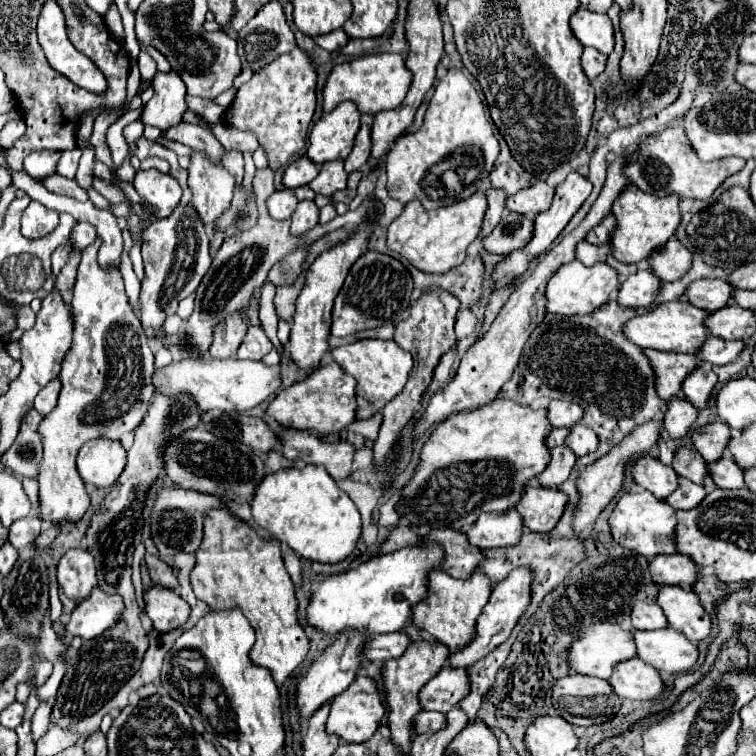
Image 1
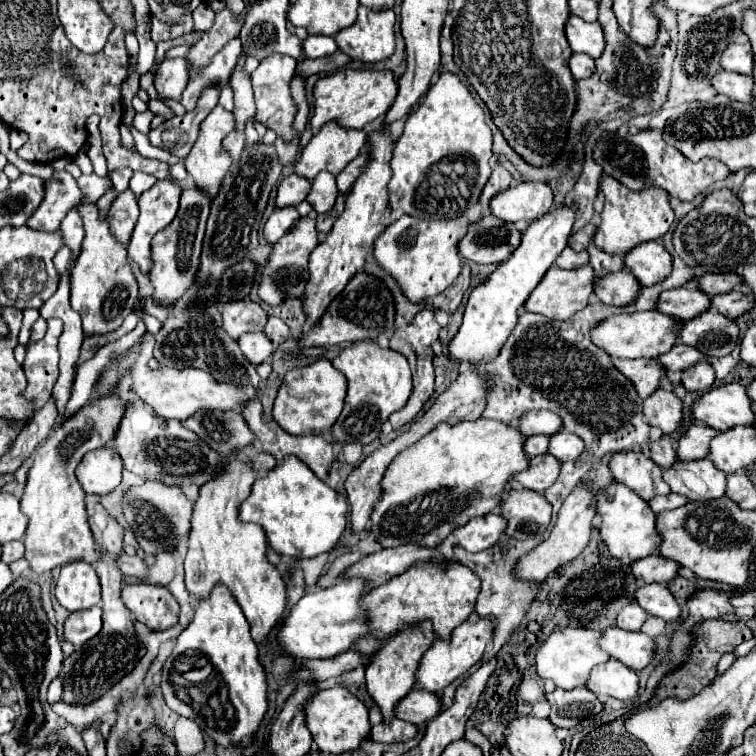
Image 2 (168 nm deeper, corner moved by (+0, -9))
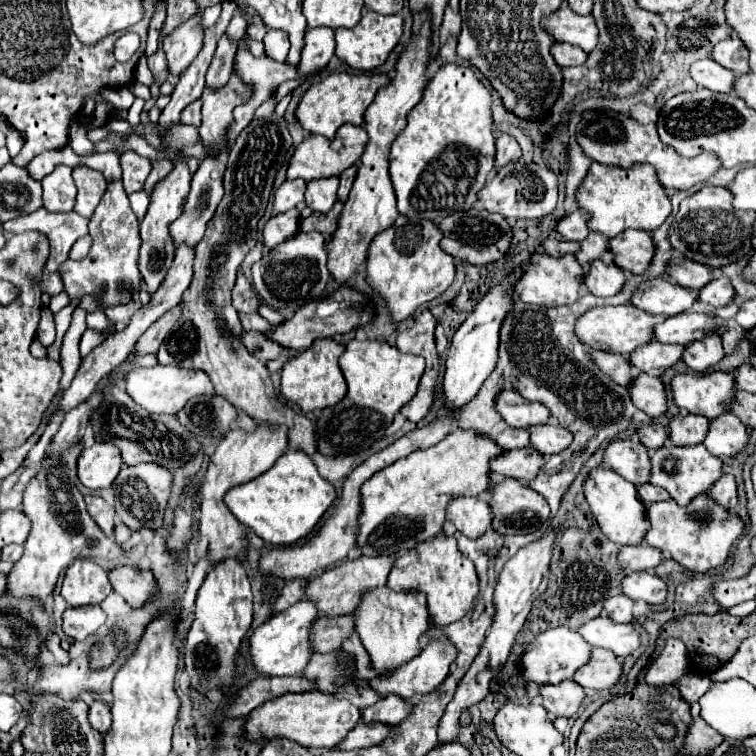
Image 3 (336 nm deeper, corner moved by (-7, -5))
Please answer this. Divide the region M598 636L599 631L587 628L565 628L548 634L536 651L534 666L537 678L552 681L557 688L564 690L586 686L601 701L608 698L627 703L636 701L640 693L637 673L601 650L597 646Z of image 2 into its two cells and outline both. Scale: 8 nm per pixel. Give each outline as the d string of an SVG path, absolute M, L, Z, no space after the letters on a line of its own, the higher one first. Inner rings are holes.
M565 628L548 634L536 651L534 666L537 678L552 681L557 688L564 690L586 686L593 667L611 658L606 651L597 646L598 636L599 631L587 628Z
M611 659L600 663L589 672L586 688L604 701L608 698L618 699L622 702L634 702L640 693L639 677L633 669Z

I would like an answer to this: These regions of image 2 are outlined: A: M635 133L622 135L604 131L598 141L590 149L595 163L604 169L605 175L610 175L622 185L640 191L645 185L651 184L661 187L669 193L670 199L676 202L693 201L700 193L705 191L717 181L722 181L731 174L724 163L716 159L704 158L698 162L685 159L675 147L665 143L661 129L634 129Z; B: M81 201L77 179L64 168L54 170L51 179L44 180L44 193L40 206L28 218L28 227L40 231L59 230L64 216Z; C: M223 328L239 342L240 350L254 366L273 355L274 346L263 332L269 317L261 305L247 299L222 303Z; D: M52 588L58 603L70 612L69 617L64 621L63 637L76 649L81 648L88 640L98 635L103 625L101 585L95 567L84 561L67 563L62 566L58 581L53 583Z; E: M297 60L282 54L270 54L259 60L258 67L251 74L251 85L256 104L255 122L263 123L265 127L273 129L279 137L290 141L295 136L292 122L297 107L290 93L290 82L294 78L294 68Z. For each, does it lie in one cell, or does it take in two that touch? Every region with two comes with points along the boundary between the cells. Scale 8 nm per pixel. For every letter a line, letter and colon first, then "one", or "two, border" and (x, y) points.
A: one
B: one
C: two, border (262, 332), (244, 332), (236, 339)
D: two, border (100, 606), (94, 605), (70, 612)
E: one

